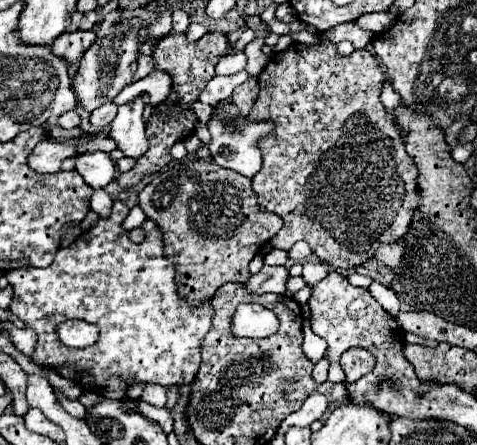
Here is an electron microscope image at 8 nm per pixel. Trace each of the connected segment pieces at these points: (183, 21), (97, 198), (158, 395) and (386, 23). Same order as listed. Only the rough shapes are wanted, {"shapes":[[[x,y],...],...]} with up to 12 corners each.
{"shapes":[[[182,8],[172,12],[172,30],[186,32],[190,18]],[[96,190],[90,204],[102,218],[112,214],[112,198]],[[146,384],[144,402],[164,408],[168,402],[168,388]],[[366,14],[358,20],[364,30],[386,32],[394,14]]]}

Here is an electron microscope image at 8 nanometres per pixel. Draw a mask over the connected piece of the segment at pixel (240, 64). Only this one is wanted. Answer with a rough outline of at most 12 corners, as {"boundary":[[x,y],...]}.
{"boundary":[[244,51],[230,54],[218,62],[216,72],[236,74],[246,68]]}

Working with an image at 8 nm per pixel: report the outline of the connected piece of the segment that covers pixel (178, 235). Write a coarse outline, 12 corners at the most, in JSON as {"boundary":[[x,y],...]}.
{"boundary":[[174,162],[140,192],[202,304],[282,228],[252,182]]}

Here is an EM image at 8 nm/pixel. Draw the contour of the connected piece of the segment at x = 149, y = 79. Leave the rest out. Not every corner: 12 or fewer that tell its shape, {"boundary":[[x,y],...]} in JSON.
{"boundary":[[154,70],[124,88],[113,102],[120,106],[142,92],[156,106],[172,88],[166,72]]}

